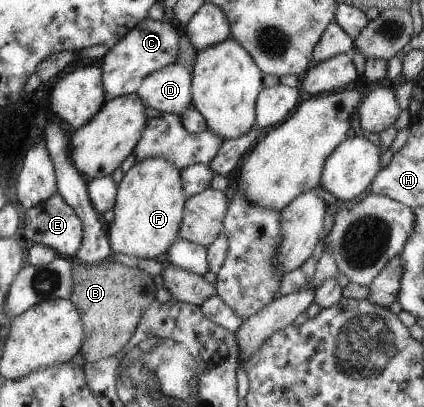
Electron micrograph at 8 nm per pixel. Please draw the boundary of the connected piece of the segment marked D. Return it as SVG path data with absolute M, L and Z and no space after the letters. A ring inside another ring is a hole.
M180 61L150 72L136 90L144 106L181 115L193 106L192 71Z

